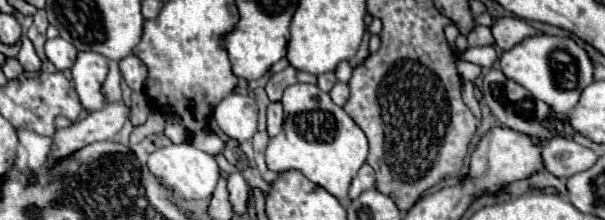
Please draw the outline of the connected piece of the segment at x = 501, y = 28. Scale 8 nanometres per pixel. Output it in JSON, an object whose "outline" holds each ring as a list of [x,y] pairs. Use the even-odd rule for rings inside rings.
{"outline":[[[504,16],[494,20],[492,24],[492,36],[494,36],[494,44],[500,46],[502,50],[510,50],[514,44],[518,44],[520,40],[524,40],[526,36],[536,34],[536,30],[522,18],[514,18],[514,16]]]}

